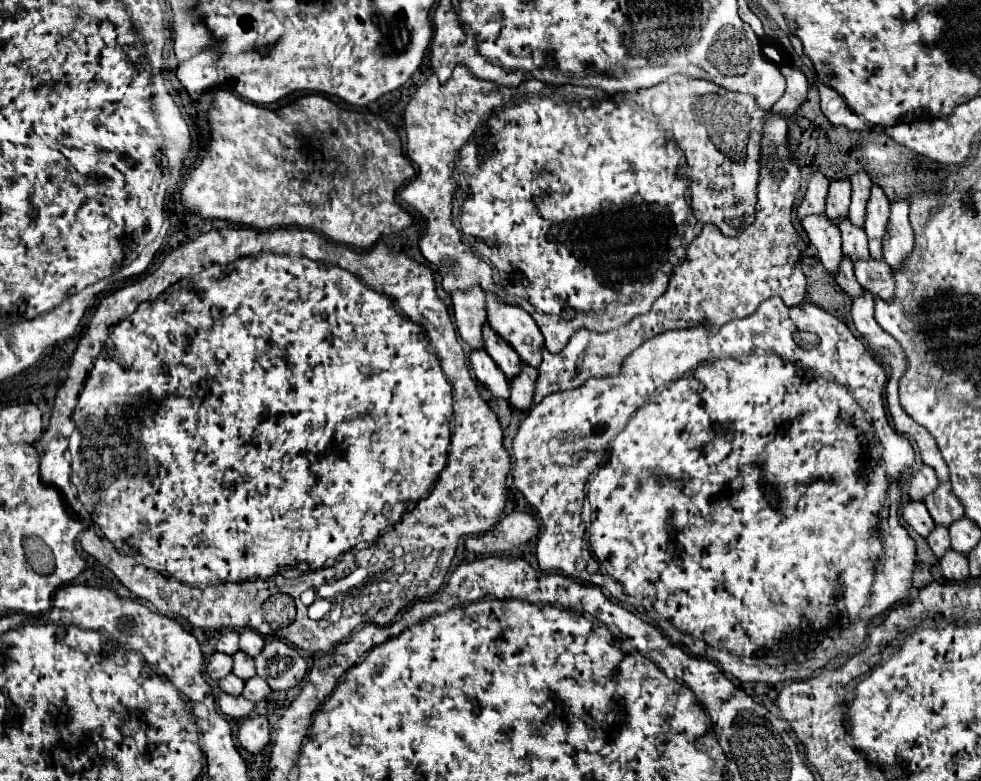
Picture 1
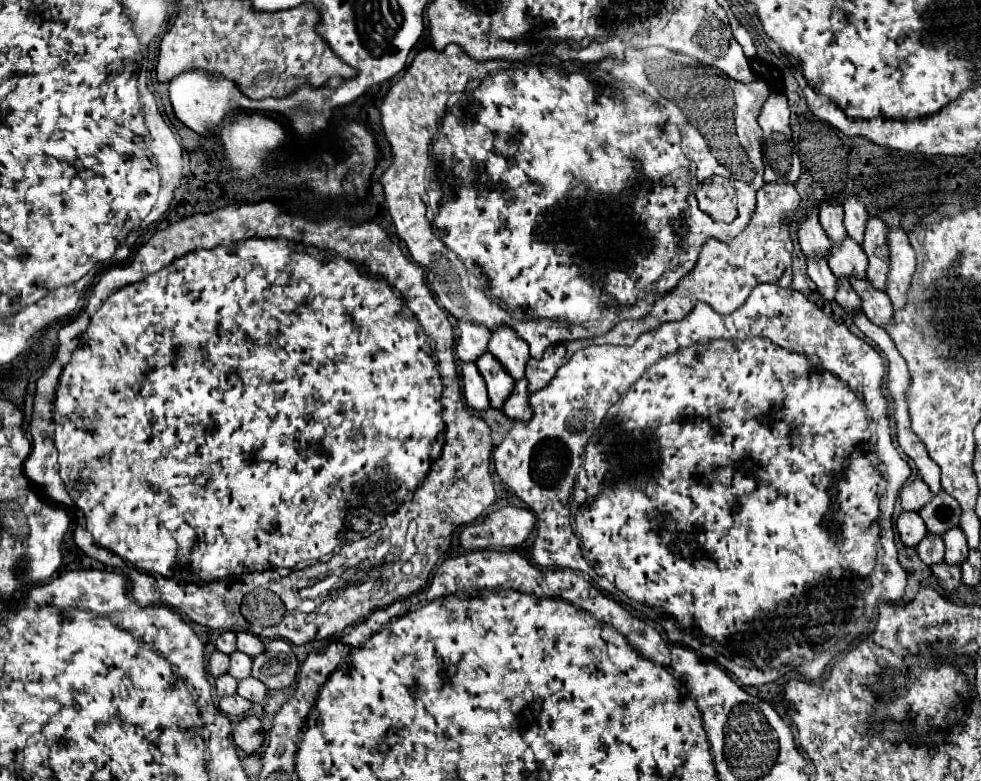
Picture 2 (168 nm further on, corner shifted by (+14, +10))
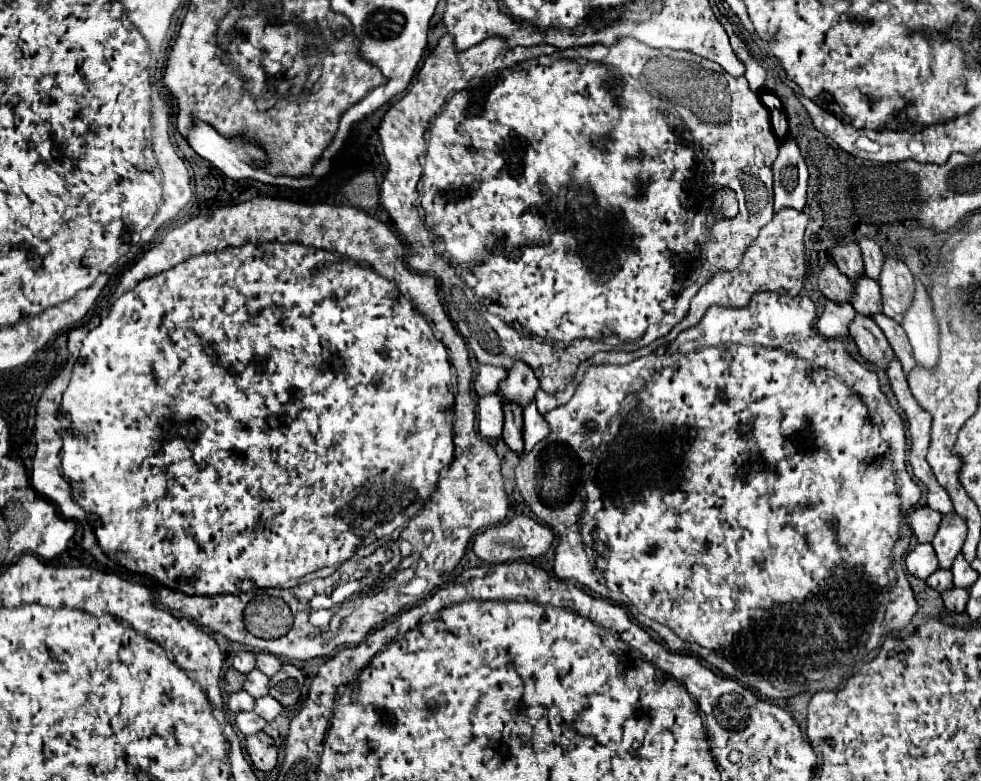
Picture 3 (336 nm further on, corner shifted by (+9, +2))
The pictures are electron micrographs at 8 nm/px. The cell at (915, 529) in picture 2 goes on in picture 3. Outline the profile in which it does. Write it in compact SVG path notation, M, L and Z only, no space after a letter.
M916 543L914 549L908 551L906 555L906 569L908 573L926 579L930 573L938 569L938 559L930 543Z

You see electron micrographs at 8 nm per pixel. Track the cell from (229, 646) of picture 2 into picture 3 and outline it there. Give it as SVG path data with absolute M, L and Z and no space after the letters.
M240 651L234 655L232 659L232 667L242 671L242 673L248 673L250 669L254 669L254 653L252 651Z

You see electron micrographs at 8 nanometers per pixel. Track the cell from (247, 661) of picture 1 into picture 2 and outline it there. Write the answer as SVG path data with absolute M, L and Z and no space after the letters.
M235 651L231 655L231 669L229 669L229 675L233 675L237 681L245 679L251 675L251 657L243 655L241 651Z

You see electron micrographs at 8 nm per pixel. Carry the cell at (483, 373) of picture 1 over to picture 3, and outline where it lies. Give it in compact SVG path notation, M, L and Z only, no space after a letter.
M498 393L478 397L478 429L484 439L502 437L502 399Z

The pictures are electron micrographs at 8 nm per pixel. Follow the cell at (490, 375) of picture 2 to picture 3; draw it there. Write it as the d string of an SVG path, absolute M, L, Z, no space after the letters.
M502 401L504 405L504 431L502 431L502 439L506 441L506 445L516 451L522 453L524 443L522 443L522 407L512 403L512 401Z

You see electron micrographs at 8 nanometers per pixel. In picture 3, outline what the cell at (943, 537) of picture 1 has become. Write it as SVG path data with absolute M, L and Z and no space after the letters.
M938 569L926 579L926 583L940 593L942 589L948 589L952 585L952 571L950 569Z

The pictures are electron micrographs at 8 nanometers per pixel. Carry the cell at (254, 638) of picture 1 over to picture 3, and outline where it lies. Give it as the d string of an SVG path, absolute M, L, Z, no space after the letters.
M256 653L256 667L258 667L264 675L272 677L272 675L282 667L282 661L280 661L278 657L270 655L270 653Z

